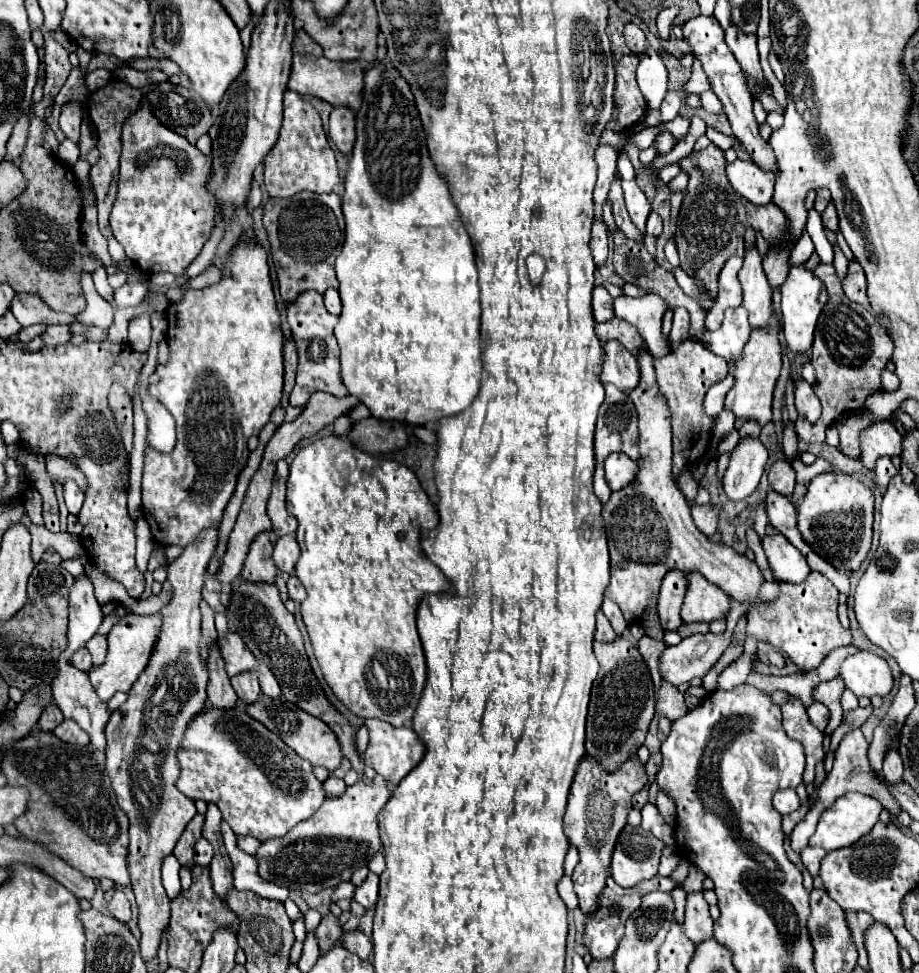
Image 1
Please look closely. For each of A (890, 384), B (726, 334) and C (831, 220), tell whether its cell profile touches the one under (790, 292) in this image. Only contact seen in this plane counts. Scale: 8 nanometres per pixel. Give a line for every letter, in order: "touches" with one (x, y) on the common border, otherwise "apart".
A: apart
B: apart
C: apart

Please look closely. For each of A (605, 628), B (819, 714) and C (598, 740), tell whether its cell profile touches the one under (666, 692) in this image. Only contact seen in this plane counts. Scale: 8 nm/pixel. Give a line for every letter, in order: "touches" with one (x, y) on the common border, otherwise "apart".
A: apart
B: apart
C: touches (654, 701)

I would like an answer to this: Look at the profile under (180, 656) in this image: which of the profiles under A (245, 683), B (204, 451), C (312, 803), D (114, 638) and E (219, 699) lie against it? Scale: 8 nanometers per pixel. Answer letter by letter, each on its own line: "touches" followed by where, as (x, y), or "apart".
A: apart
B: touches (200, 534)
C: touches (177, 763)
D: touches (150, 652)
E: touches (207, 685)

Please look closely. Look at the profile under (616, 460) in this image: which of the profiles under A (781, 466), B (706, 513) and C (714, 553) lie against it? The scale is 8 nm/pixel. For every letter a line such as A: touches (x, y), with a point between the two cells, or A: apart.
A: apart
B: apart
C: touches (629, 481)

